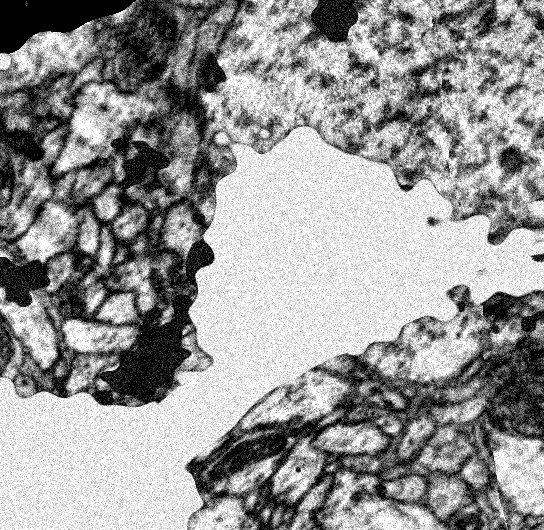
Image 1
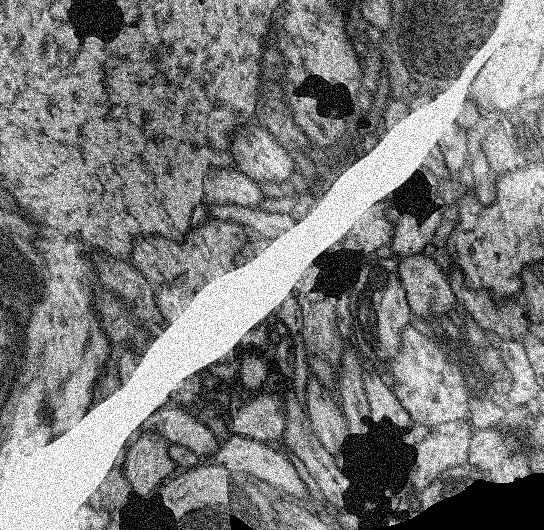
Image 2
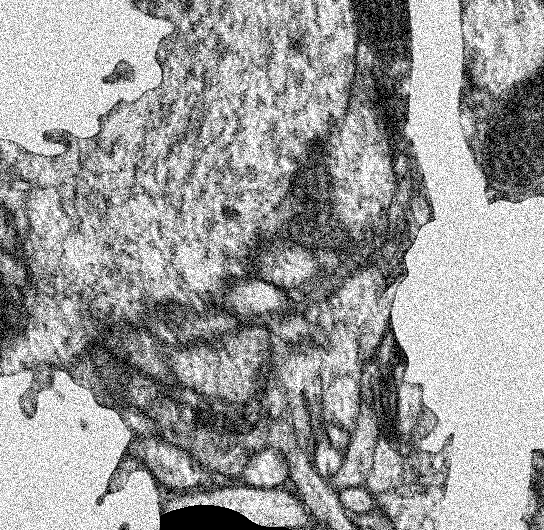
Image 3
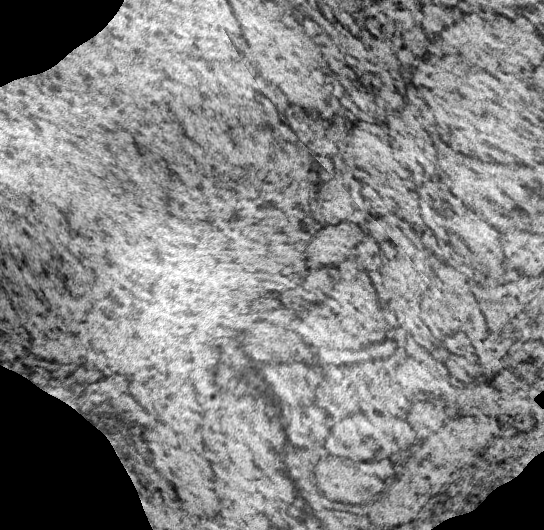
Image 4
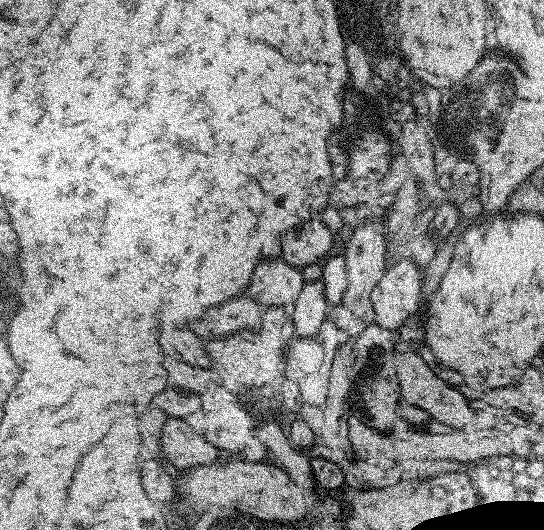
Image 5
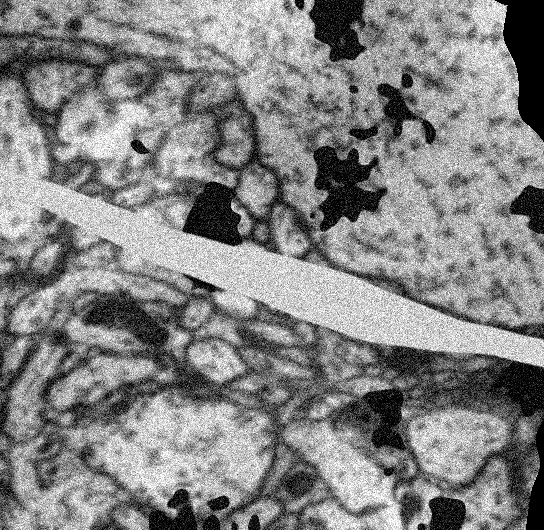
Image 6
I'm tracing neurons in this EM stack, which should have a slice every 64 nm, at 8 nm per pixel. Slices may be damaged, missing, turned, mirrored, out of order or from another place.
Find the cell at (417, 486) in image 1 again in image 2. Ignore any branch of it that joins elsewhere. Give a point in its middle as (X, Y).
(485, 180)

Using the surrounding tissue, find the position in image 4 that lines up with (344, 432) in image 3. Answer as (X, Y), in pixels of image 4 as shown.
(457, 335)

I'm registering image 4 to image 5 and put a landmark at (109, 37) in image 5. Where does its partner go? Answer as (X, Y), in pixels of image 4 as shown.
(11, 125)

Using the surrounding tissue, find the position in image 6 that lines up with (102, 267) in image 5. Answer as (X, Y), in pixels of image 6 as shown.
(293, 36)

